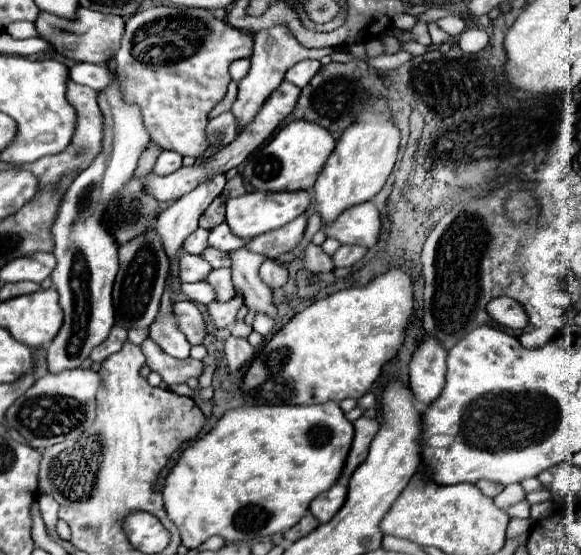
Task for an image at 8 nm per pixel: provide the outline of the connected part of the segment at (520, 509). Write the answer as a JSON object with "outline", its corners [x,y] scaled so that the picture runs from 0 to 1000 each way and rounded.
{"outline":[[[900,899],[900,903],[886,906],[886,910],[880,910],[873,917],[873,928],[876,932],[910,932],[910,914],[914,914],[914,906],[907,899]]]}

